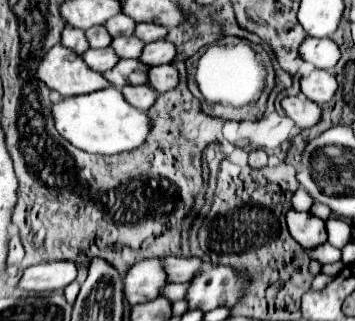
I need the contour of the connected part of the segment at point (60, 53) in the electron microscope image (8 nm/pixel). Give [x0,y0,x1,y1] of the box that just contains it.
[38,46,112,96]

